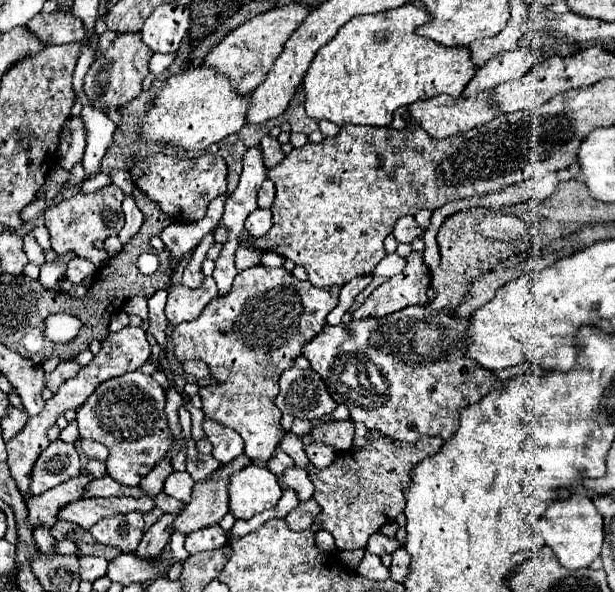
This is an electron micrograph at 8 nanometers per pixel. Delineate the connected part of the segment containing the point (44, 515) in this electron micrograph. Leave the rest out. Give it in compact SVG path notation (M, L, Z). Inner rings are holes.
M80 475L78 479L70 479L68 483L60 483L58 487L38 495L38 497L30 497L26 501L28 505L28 525L32 529L36 527L46 527L52 529L54 523L58 521L56 515L62 507L66 507L68 503L76 501L82 497L82 487L86 487L86 483L92 479L92 475Z

